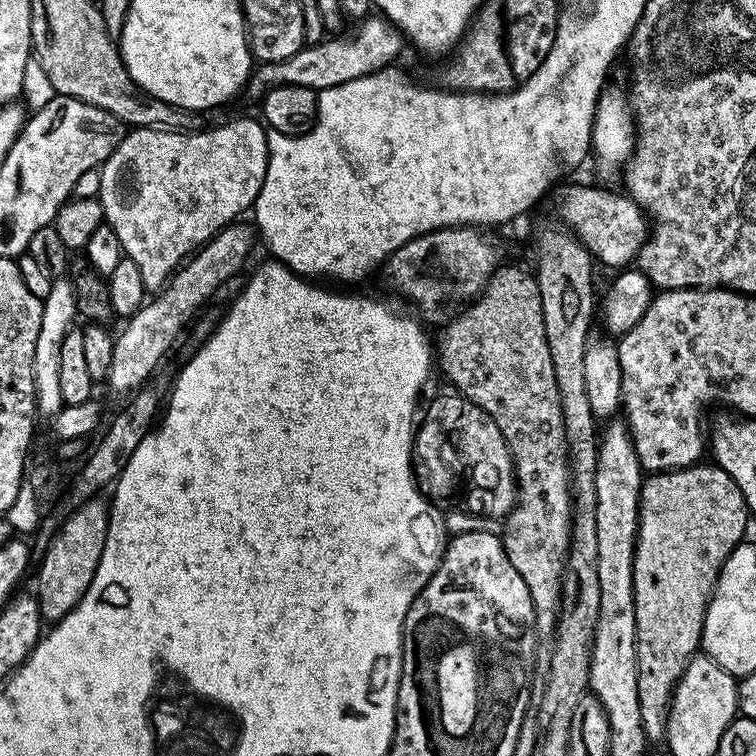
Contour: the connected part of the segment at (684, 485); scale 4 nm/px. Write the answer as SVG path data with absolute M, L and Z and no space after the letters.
M697 462L689 468L649 475L640 485L640 525L634 550L634 618L636 619L636 669L642 727L649 741L663 741L668 726L668 703L686 666L702 648L702 630L712 591L730 554L745 539L750 513L738 482L715 462Z

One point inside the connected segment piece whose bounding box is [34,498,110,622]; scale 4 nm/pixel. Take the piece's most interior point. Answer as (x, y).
(71, 560)

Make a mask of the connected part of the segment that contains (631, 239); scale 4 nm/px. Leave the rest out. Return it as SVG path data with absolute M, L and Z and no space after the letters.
M563 184L551 193L552 208L561 221L556 220L587 247L599 263L601 260L613 270L631 265L639 257L640 247L650 235L650 220L644 209L639 208L627 194L619 196L616 192L591 188L588 184Z

